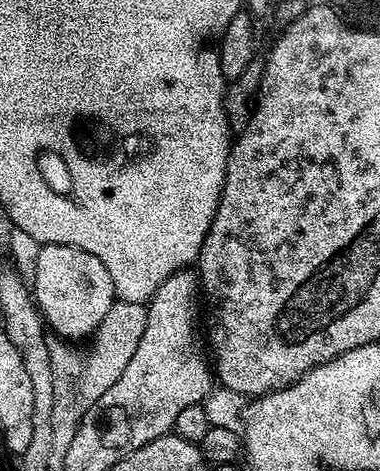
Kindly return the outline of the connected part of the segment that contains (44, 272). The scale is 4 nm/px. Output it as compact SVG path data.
M41 244L34 282L30 287L47 327L68 342L79 342L83 336L91 337L117 301L110 270L106 270L94 254L86 254L86 250L74 246Z

